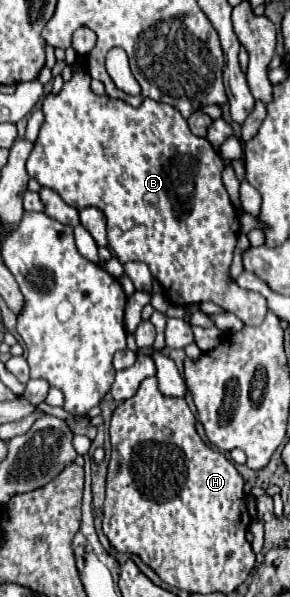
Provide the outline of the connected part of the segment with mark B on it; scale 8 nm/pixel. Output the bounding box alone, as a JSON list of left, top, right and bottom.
[26,70,268,326]

